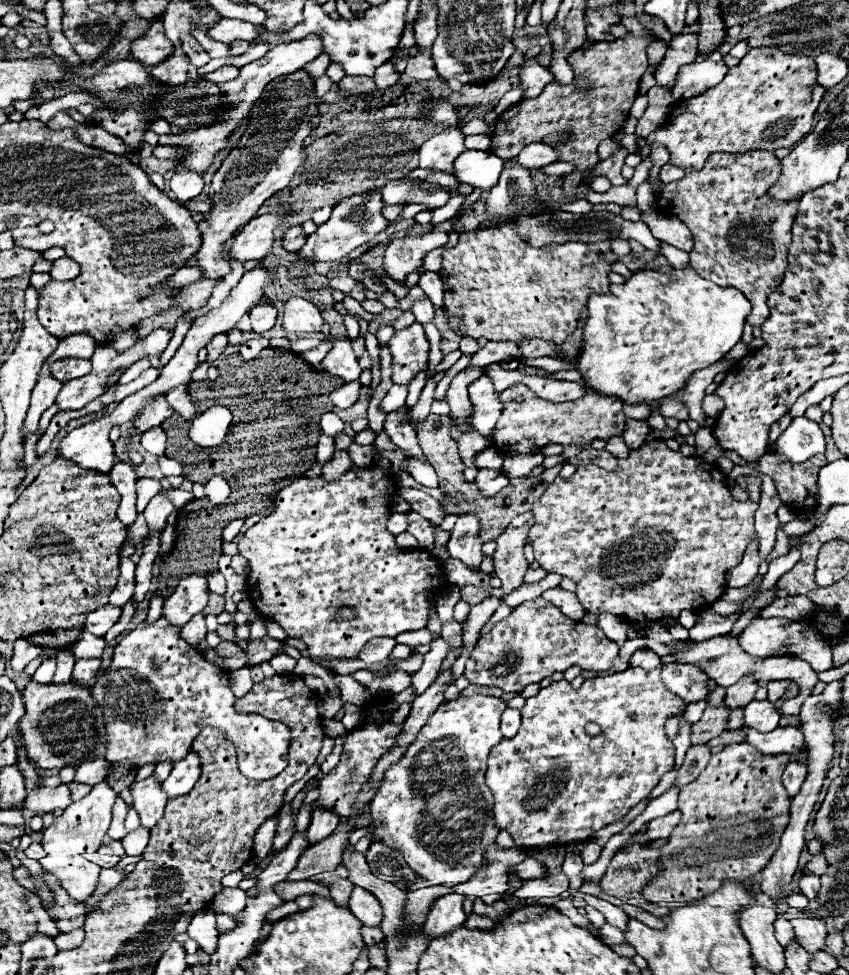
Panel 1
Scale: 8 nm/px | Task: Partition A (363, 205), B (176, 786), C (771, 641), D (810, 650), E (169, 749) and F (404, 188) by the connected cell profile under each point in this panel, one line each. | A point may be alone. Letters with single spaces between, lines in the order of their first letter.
A
B
C D
E
F

